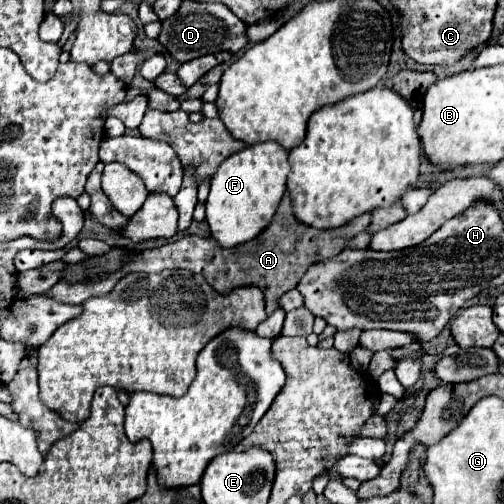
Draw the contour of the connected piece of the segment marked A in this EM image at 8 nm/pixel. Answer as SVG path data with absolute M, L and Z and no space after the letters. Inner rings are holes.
M284 194L282 202L278 206L278 212L274 214L272 224L252 242L246 242L246 244L240 244L234 248L220 248L214 238L184 236L176 242L164 244L164 246L154 248L154 250L134 252L122 270L108 274L96 282L90 280L84 284L70 284L70 282L60 280L48 292L48 296L56 298L58 302L82 304L84 300L88 300L92 296L106 296L110 292L110 288L130 272L162 272L162 270L174 270L174 268L188 268L196 274L202 274L206 278L206 282L212 284L212 288L220 294L228 294L230 290L240 288L240 286L258 286L264 292L266 314L270 316L274 310L280 308L280 302L278 302L280 296L286 294L288 290L296 288L300 278L304 276L304 272L312 264L334 258L336 254L340 254L346 248L346 242L350 238L354 238L356 234L360 234L362 230L366 230L368 224L370 224L370 214L364 214L364 216L358 216L356 220L348 222L346 226L340 226L334 230L316 230L312 226L298 222L292 216L290 198L288 198L288 194Z

